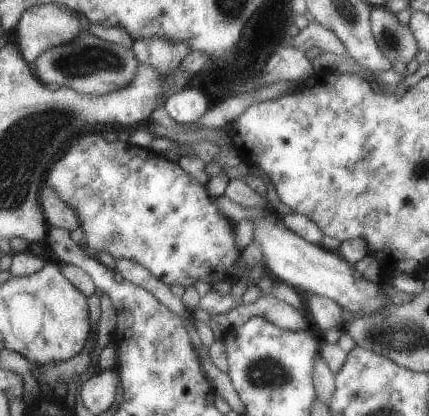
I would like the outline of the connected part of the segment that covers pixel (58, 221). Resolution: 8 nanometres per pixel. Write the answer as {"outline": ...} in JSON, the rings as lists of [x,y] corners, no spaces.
{"outline":[[[44,185],[41,189],[39,201],[50,227],[63,228],[70,233],[81,227],[76,211],[60,199],[55,188]]]}

